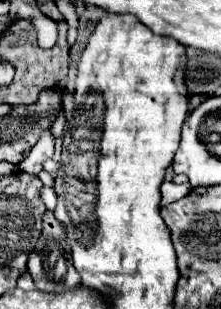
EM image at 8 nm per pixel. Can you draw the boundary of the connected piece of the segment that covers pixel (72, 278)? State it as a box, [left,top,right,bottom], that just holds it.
[27,211,81,293]

